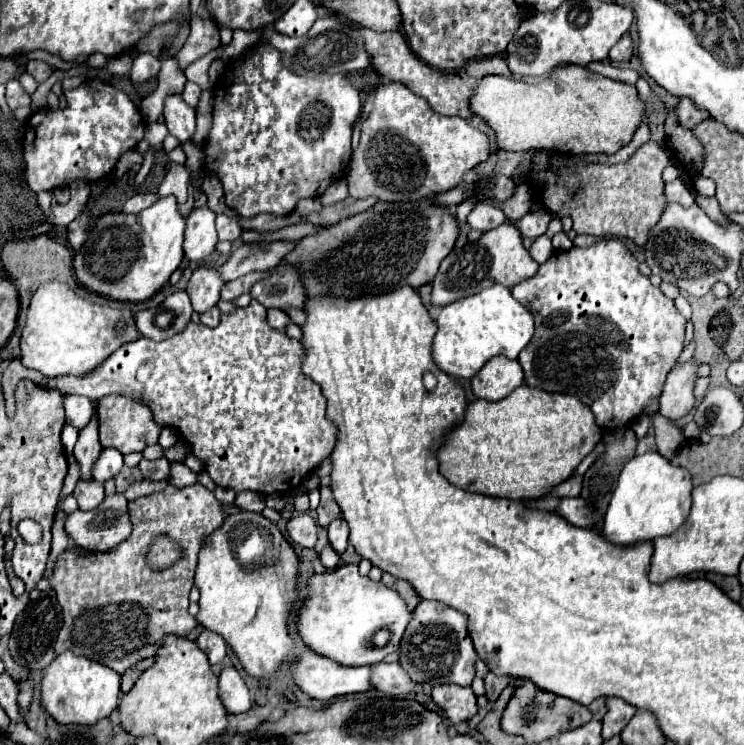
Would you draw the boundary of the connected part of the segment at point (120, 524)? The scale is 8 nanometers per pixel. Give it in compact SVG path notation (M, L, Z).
M122 494L106 496L104 502L96 510L90 510L90 512L76 510L74 514L70 514L66 518L64 528L66 528L66 534L76 542L76 546L80 546L84 550L92 550L92 552L112 550L120 542L124 542L132 532L132 524L128 518L128 500Z

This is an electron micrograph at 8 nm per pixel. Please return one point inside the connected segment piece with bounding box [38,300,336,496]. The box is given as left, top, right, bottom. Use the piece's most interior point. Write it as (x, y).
(236, 393)

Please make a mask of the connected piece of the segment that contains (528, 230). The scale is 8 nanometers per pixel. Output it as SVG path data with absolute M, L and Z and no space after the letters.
M540 208L538 212L530 212L530 214L526 214L522 220L516 222L516 226L518 226L518 230L520 230L522 236L538 238L538 236L546 234L550 220L552 220L552 216L548 214L548 210Z

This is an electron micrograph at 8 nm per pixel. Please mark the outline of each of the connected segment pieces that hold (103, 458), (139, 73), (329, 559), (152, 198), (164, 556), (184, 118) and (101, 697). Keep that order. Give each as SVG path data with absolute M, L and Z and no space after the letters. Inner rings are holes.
M104 448L100 452L100 458L96 460L96 466L92 466L92 478L98 482L106 482L108 478L114 478L122 466L122 454L118 450Z
M138 54L132 62L132 68L130 68L130 78L132 82L146 82L154 76L158 76L160 72L160 60L154 58L152 54Z
M328 544L328 546L324 546L324 550L320 552L320 562L324 564L324 568L336 568L338 566L338 562L340 562L340 556L338 556L338 552L336 550L332 550L332 546Z
M138 192L138 194L134 194L132 198L126 200L122 212L124 212L124 214L140 214L140 212L146 210L148 206L152 206L156 200L158 200L158 196L152 194L152 192Z
M166 534L156 536L148 552L148 566L154 570L165 570L171 567L181 557L181 547Z
M170 94L164 102L164 120L168 132L180 142L186 142L192 138L196 128L196 110L188 106L180 94Z
M72 652L58 654L52 664L44 670L42 682L42 706L60 724L94 724L108 718L118 706L120 696L120 674L112 672L100 662L92 662Z

